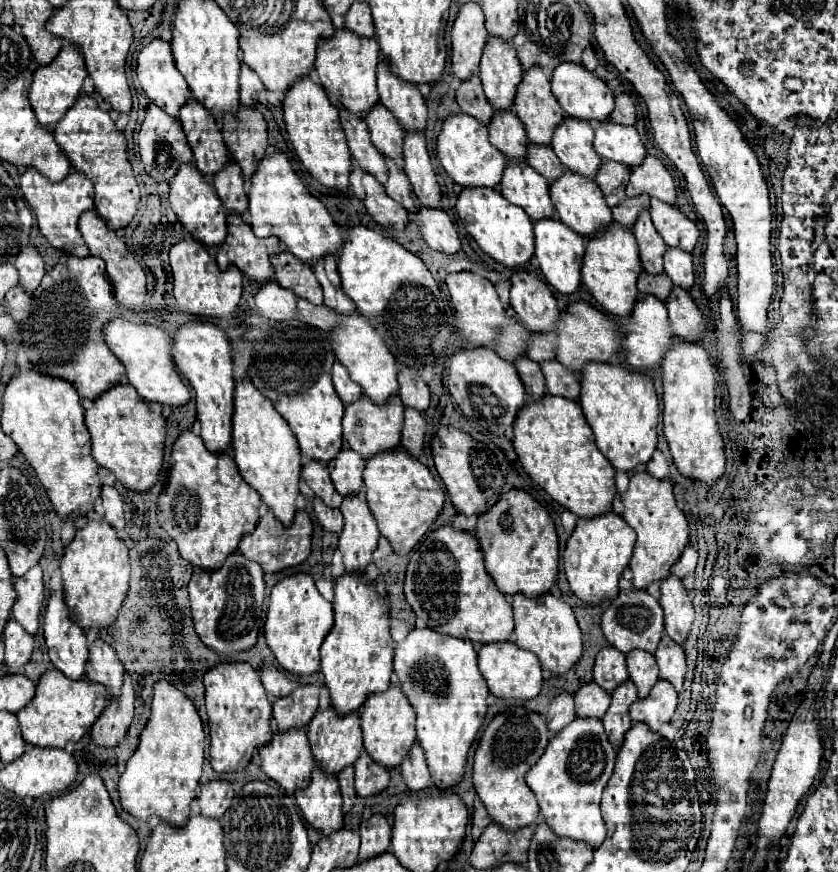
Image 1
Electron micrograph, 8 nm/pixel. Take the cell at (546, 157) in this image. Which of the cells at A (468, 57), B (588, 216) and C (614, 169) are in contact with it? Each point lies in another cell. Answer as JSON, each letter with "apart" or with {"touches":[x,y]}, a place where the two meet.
{"A":"apart","B":{"touches":[558,176]},"C":"apart"}

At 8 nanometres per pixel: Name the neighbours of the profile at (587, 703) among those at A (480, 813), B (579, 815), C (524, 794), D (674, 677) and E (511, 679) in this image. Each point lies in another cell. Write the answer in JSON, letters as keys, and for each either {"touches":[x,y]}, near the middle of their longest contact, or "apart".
{"A":"apart","B":{"touches":[588,716]},"C":"apart","D":"apart","E":"apart"}

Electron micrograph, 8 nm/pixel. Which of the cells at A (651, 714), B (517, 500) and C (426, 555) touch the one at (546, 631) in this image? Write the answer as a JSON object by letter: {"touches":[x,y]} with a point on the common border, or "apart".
{"A":"apart","B":{"touches":[529,595]},"C":{"touches":[513,616]}}

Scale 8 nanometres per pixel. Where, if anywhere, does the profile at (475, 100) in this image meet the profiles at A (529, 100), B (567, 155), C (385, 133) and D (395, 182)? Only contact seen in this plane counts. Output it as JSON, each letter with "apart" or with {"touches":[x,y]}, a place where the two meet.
{"A":"apart","B":"apart","C":"apart","D":"apart"}

